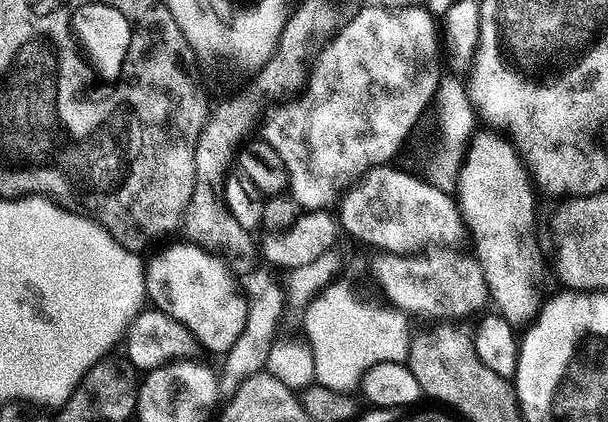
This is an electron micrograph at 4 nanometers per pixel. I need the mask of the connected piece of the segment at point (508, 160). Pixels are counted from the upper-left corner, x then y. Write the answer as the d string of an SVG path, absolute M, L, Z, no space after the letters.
M497 131L474 132L467 147L467 158L460 166L455 186L455 197L461 207L468 232L473 237L477 261L489 283L489 295L496 312L507 319L513 328L521 331L536 321L541 314L541 245L537 242L537 201L533 198L535 186L517 155L513 142Z

